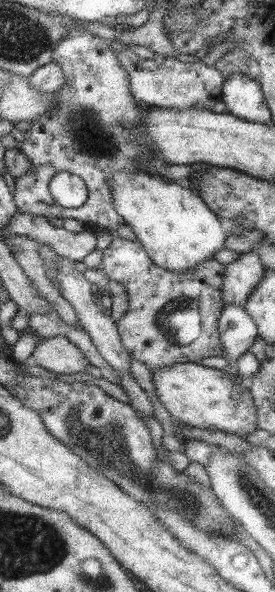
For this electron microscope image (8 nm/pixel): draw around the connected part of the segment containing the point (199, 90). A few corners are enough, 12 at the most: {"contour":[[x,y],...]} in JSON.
{"contour":[[128,48],[115,56],[145,107],[210,110],[221,101],[214,66],[158,66]]}

